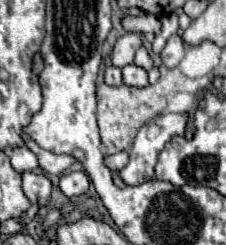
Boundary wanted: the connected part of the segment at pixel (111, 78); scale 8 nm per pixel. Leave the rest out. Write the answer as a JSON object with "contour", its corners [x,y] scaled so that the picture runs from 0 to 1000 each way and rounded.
{"contour":[[[482,241],[465,249],[465,322],[456,322],[456,331],[465,331],[473,347],[491,347],[491,355],[527,355],[527,347],[544,347],[544,331],[535,331],[535,282],[500,273]]]}

